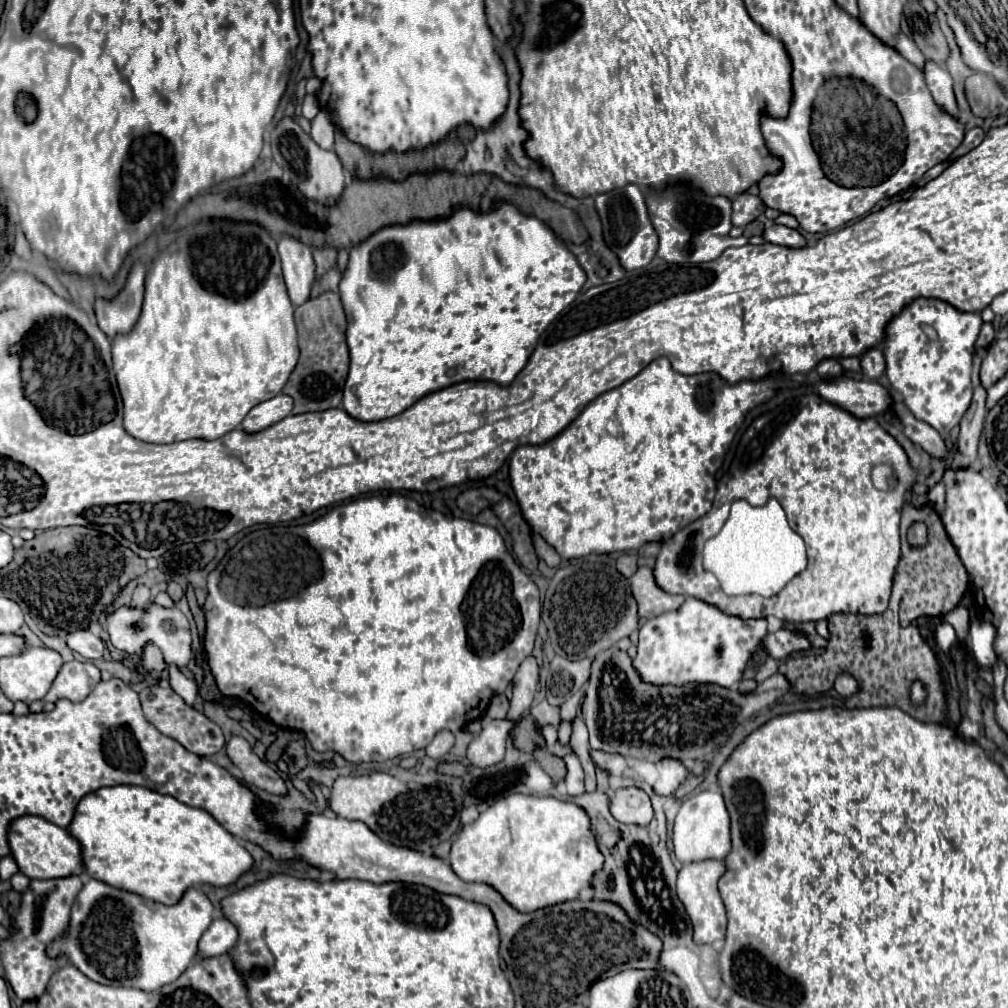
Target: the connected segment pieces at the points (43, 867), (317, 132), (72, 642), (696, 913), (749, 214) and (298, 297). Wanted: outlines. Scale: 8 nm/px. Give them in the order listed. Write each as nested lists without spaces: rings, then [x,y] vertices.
[[[21,815],[9,823],[7,841],[11,855],[23,875],[29,879],[55,879],[65,875],[79,875],[83,871],[81,865],[81,847],[69,835],[67,829],[57,827],[55,823],[37,817],[37,815]]]
[[[321,109],[315,119],[311,121],[311,137],[313,141],[323,147],[323,149],[333,149],[333,139],[335,139],[335,125],[329,115],[329,111]]]
[[[79,629],[79,631],[67,633],[65,641],[73,651],[83,655],[85,659],[101,659],[103,657],[105,643],[97,635],[93,635],[89,629]]]
[[[697,861],[697,863],[687,863],[677,875],[677,897],[687,909],[687,915],[693,925],[693,941],[699,945],[713,943],[717,939],[725,939],[725,927],[727,927],[727,917],[725,917],[725,907],[721,901],[721,895],[717,891],[717,879],[725,873],[725,863],[723,861]]]
[[[743,193],[743,195],[739,195],[739,197],[733,199],[733,215],[731,215],[731,221],[733,221],[735,227],[745,227],[747,223],[757,219],[765,209],[767,207],[763,205],[761,197]]]
[[[281,237],[279,255],[283,263],[283,277],[293,305],[303,305],[309,301],[311,285],[315,279],[315,261],[311,247],[295,237]]]

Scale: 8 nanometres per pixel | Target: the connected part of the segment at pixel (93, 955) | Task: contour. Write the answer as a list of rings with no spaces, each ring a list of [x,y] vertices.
[[[89,879],[73,903],[67,933],[47,947],[47,955],[67,955],[83,975],[101,985],[159,991],[189,967],[197,955],[197,941],[211,921],[213,905],[195,887],[189,887],[175,905],[167,907]]]

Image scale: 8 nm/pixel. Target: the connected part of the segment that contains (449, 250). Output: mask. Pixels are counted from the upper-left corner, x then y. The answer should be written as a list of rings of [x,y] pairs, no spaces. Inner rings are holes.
[[[499,201],[493,203],[493,209],[487,213],[477,213],[469,207],[457,207],[447,219],[431,219],[431,221],[409,221],[405,225],[389,225],[367,237],[363,243],[355,245],[349,251],[349,263],[343,271],[339,283],[341,303],[347,315],[347,345],[351,351],[351,367],[345,383],[343,407],[345,411],[359,421],[381,421],[393,415],[403,413],[421,397],[439,391],[451,383],[459,381],[495,381],[499,385],[509,385],[515,375],[527,365],[539,335],[549,327],[549,323],[575,301],[577,293],[585,285],[585,271],[577,263],[575,255],[565,247],[565,243],[549,229],[549,225],[537,217],[523,215],[515,205]]]

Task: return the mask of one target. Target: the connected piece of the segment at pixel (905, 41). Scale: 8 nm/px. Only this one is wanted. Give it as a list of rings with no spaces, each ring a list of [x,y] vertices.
[[[903,33],[897,35],[897,39],[895,39],[895,49],[897,49],[905,59],[909,59],[913,65],[917,65],[919,69],[923,67],[925,57],[921,55],[921,51],[917,49],[917,45],[915,45],[907,35],[903,35]]]

